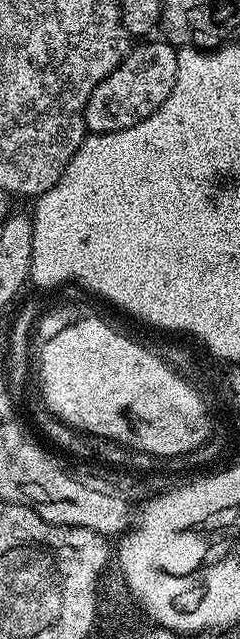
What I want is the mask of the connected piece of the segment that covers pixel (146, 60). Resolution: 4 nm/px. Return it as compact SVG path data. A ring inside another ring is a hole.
M146 40L143 46L135 45L126 58L115 70L104 80L100 80L100 84L96 84L96 88L92 92L92 96L88 96L88 104L86 105L86 129L92 134L107 134L108 132L120 132L124 128L132 128L132 124L140 124L140 120L148 120L148 116L152 116L152 112L156 112L156 108L160 108L160 104L164 104L164 100L168 100L168 92L172 92L172 84L176 84L176 68L178 67L178 50L171 46L165 40L157 40L158 42L150 42L154 40Z

